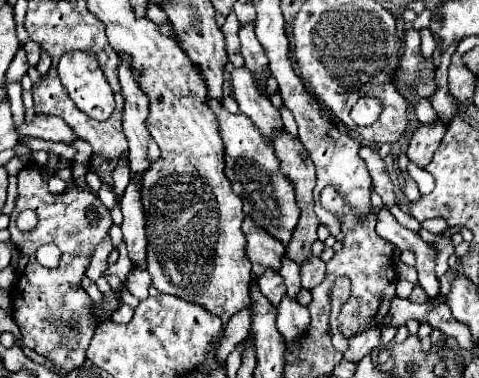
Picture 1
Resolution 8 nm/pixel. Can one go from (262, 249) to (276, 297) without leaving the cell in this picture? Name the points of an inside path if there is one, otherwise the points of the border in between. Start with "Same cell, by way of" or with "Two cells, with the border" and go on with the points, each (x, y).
Two cells, with the border (257, 278), (260, 278), (265, 273), (266, 269), (273, 269), (275, 272), (279, 272)

